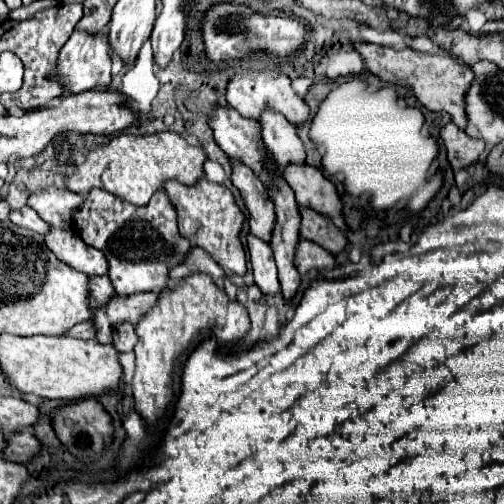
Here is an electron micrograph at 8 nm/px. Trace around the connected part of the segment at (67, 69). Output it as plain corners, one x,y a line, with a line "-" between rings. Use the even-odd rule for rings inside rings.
75,30
67,44
61,48
57,66
51,72
51,78
63,86
63,96
77,94
91,90
95,86
107,86
111,82
111,56
109,56
109,44
105,44
105,36
91,36
87,32

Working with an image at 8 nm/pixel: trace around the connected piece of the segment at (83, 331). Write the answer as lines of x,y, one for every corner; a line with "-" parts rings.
81,322
69,334
75,338
81,338
81,340
95,340
95,326
93,326
93,322

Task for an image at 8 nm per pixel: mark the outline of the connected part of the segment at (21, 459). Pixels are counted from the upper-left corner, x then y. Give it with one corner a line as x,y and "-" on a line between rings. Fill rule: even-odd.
31,430
13,434
7,440
7,448
5,448
5,458
11,462
19,462
19,464
27,464
33,458
37,458
41,454
41,442
35,438
35,434

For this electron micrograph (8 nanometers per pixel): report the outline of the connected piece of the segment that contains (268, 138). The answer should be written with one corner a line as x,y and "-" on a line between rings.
265,112
259,124
263,130
263,140
275,156
281,170
289,164
305,164
305,148
293,124
289,124
277,112

